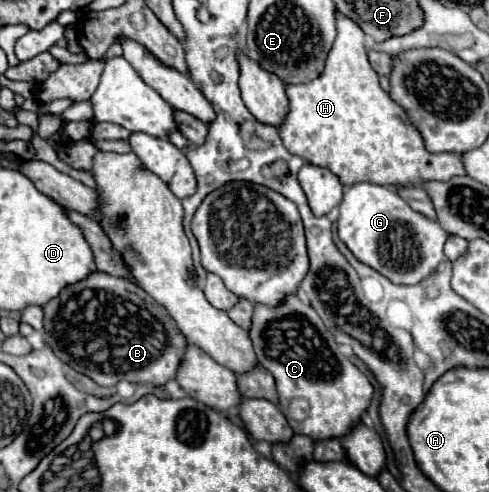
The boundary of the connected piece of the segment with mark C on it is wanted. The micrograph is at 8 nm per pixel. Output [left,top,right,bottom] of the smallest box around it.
[248,294,374,440]

